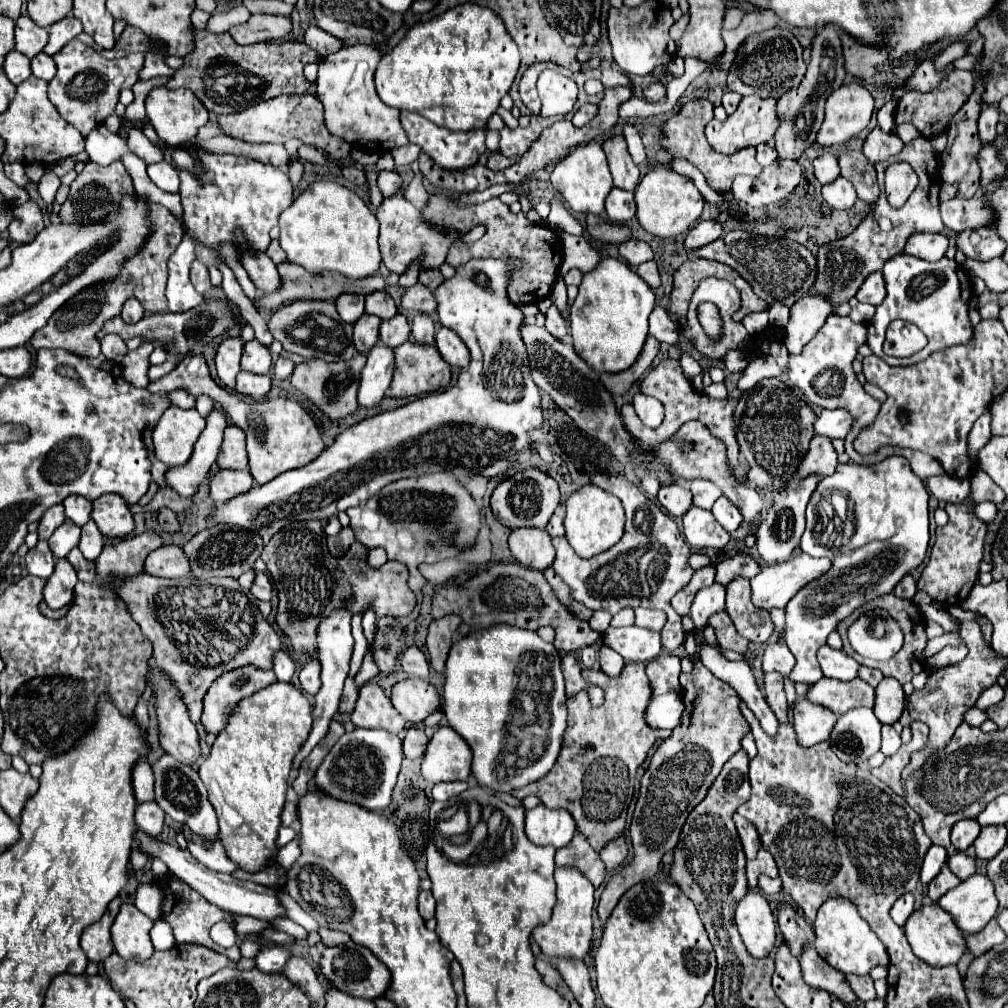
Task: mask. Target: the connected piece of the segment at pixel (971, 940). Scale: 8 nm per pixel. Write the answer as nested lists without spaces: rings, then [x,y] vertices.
[[[992,919],[982,931],[974,933],[974,935],[968,935],[966,937],[966,943],[968,943],[968,949],[974,957],[990,951],[994,945],[1000,945],[1002,941],[1006,939],[1006,933],[998,927],[998,921]]]

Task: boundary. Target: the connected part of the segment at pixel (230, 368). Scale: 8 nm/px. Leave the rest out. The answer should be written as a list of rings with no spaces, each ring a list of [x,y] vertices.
[[[228,337],[220,343],[216,353],[216,369],[218,377],[226,387],[234,387],[236,373],[240,371],[240,355],[242,355],[244,341],[240,337]]]

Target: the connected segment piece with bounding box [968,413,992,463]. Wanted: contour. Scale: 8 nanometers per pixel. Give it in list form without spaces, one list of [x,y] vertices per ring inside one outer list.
[[[984,413],[972,427],[970,435],[968,435],[968,455],[970,459],[974,459],[974,463],[978,463],[978,451],[990,441],[990,413]]]

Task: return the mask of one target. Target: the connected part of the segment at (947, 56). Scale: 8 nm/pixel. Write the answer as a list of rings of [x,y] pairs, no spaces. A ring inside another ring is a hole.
[[[954,41],[954,43],[950,43],[936,59],[934,59],[934,63],[936,63],[936,67],[944,67],[944,65],[948,65],[950,61],[956,61],[958,57],[962,57],[962,55],[966,55],[968,53],[968,43],[966,41]]]

